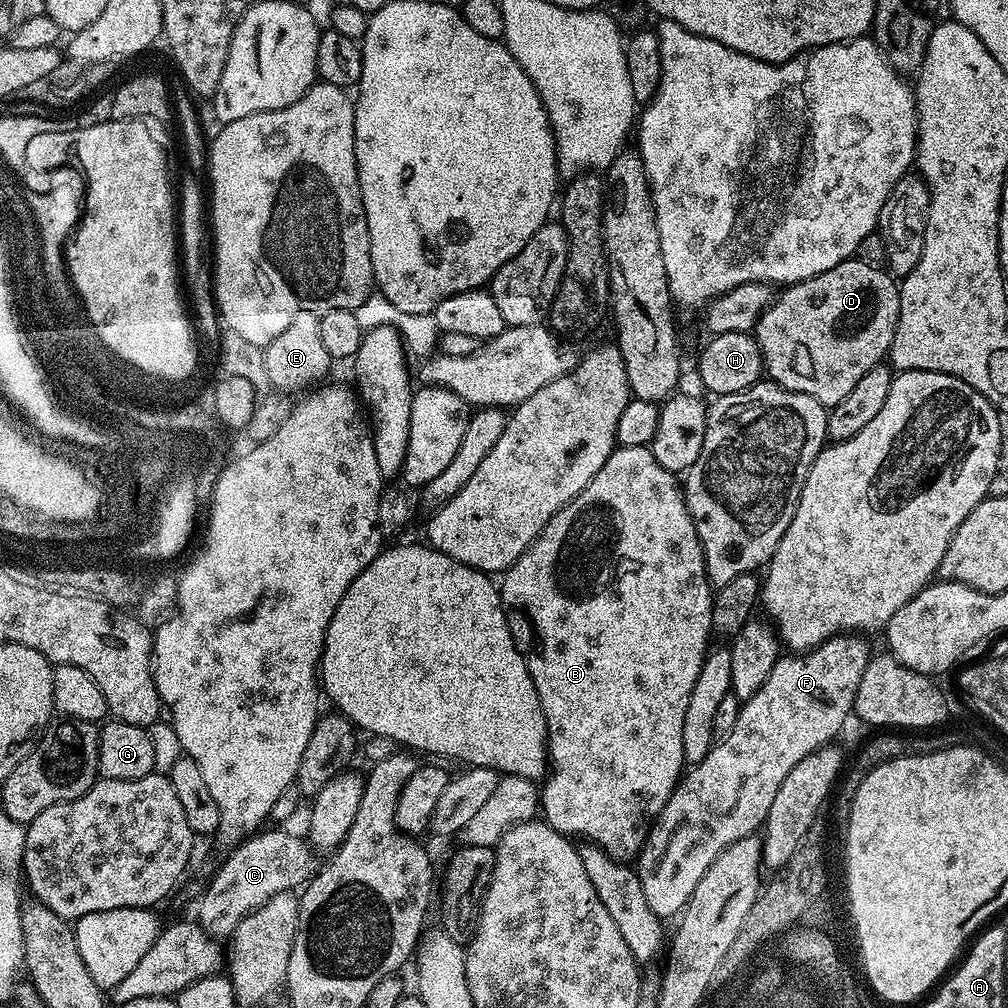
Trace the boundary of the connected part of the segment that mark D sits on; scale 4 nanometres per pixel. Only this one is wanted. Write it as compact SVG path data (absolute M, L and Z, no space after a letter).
M853 258L843 260L834 270L826 270L809 280L788 284L785 292L775 297L757 322L754 335L762 350L767 379L786 390L810 394L825 408L833 408L875 364L887 357L894 342L894 330L900 313L900 289L897 281L883 267Z

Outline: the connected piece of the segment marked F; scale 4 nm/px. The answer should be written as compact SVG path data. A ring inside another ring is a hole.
M841 634L832 636L811 652L781 655L774 670L770 670L770 678L762 682L762 690L741 703L734 730L730 730L728 736L717 739L700 764L687 769L666 806L653 820L652 829L648 831L644 847L634 864L642 890L646 893L646 902L656 916L675 917L683 912L694 894L694 886L698 886L702 874L710 870L727 844L753 835L763 825L774 803L774 794L778 794L778 786L782 786L786 774L790 774L790 770L794 770L806 754L837 739L835 736L847 722L848 716L850 720L852 703L858 690L862 671L860 640L861 637L856 634Z

